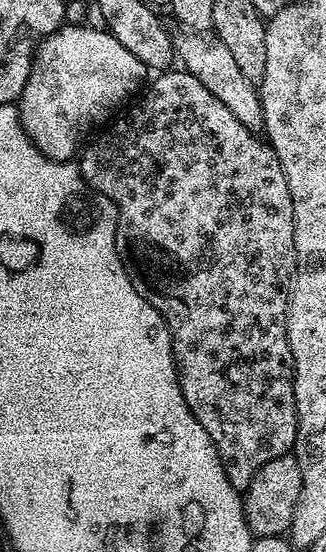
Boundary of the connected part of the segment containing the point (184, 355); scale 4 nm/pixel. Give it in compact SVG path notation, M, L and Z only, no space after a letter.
M168 68L153 78L156 79L153 82L151 79L139 95L141 98L120 119L117 117L103 131L105 134L101 138L93 137L83 147L78 158L80 175L90 189L97 190L115 204L118 212L116 251L119 252L120 259L123 260L126 272L130 276L130 284L134 284L138 296L145 298L163 316L164 322L168 325L182 396L194 412L198 424L206 428L222 460L222 468L230 480L233 491L243 492L248 489L248 485L263 466L270 464L270 460L289 453L296 445L298 416L294 400L292 353L288 343L288 296L296 273L294 204L290 188L286 184L286 172L272 147L257 131L246 128L246 124L242 124L242 120L238 120L238 116L234 116L234 112L230 112L230 108L226 108L226 104L222 104L218 96L208 91L202 80L198 80L183 68Z

